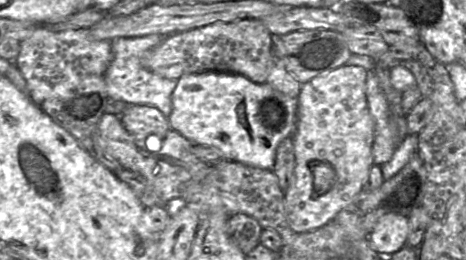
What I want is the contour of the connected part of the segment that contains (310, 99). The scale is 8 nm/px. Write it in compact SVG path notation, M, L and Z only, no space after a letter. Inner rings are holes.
M344 64L327 73L321 73L301 85L297 97L297 122L291 136L295 153L295 169L292 183L284 192L285 215L290 228L297 232L309 232L334 220L335 216L348 206L363 190L370 168L374 165L372 144L375 122L369 111L366 97L366 78L368 70L359 65ZM327 162L335 171L331 188L318 194L313 186L313 168L316 164Z

